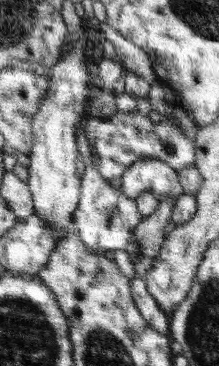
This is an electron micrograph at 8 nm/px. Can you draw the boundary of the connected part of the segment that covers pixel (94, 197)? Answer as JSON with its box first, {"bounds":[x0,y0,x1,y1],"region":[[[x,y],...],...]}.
{"bounds":[73,122,144,254],"region":[[[84,122],[77,127],[77,155],[84,161],[84,175],[81,177],[80,199],[73,216],[73,232],[82,240],[90,253],[103,254],[106,251],[123,250],[133,236],[133,229],[144,219],[137,212],[135,198],[126,197],[119,189],[112,187],[109,180],[102,178],[92,165],[91,149],[85,134]]]}

